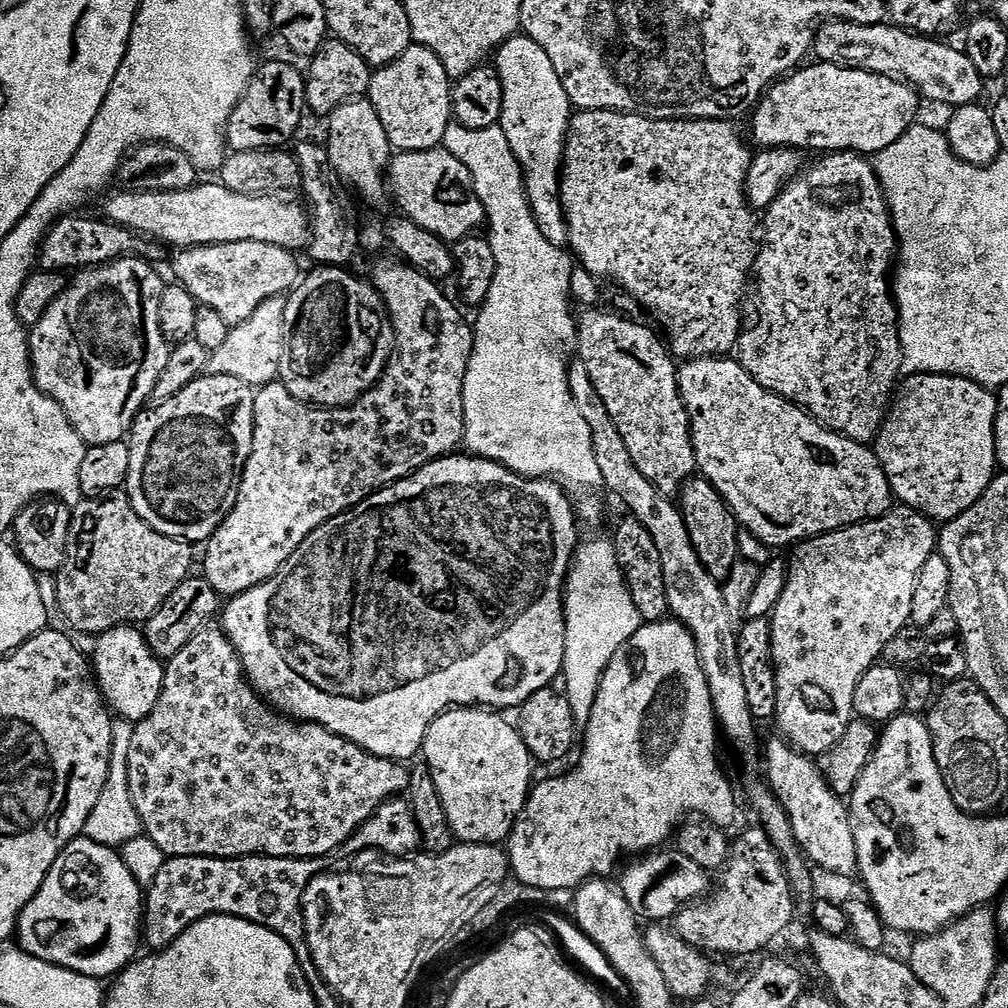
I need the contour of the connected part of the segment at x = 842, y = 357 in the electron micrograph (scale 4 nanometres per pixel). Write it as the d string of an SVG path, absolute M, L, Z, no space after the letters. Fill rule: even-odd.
M829 152L819 157L820 161L807 171L791 180L767 205L768 212L762 216L762 236L764 245L759 245L754 256L754 284L760 295L760 321L753 328L745 327L738 341L740 365L758 381L763 388L778 394L783 400L796 404L808 415L819 420L826 428L856 440L860 444L871 445L875 441L884 417L894 396L894 389L902 376L902 357L900 355L900 322L893 293L890 291L890 277L898 260L898 241L896 228L892 224L892 213L888 210L888 200L876 177L873 161L859 152Z

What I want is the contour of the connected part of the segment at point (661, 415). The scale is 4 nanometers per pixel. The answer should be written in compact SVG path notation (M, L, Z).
M588 306L581 309L581 313L577 313L574 345L578 348L579 363L586 366L590 380L594 383L607 413L610 414L611 421L617 427L634 466L638 467L642 476L648 478L663 496L675 497L682 484L697 471L691 424L680 396L677 363L663 339L658 334L657 337L652 329L597 310L597 307Z

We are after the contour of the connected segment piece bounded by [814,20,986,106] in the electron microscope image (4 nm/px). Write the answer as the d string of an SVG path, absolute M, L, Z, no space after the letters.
M826 20L817 27L814 41L814 56L817 61L843 68L857 68L899 78L912 85L917 93L925 101L933 100L936 104L950 104L959 106L975 104L984 92L985 77L978 74L978 66L970 62L970 58L959 47L951 48L943 44L940 38L933 38L923 34L908 31L906 28L898 28L891 22L882 24L859 24L849 20Z

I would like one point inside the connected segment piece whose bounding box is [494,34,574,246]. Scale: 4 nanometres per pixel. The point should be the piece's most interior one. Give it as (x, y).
(535, 108)

